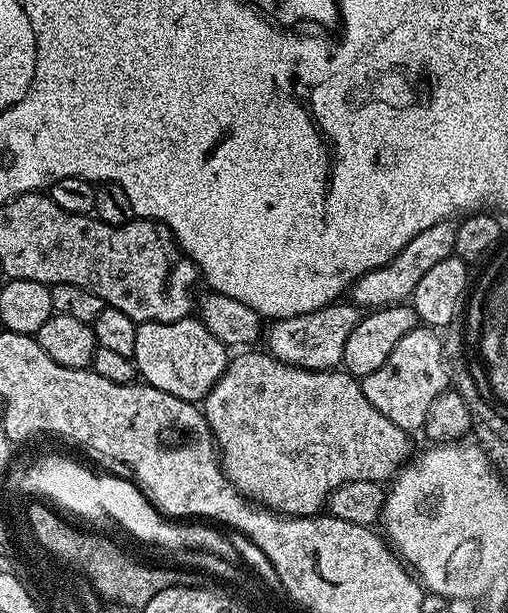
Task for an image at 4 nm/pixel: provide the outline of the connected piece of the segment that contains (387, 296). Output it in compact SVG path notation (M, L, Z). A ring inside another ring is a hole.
M449 219L434 223L434 227L426 227L426 231L414 235L414 239L410 239L410 243L406 243L406 247L402 247L402 251L398 251L398 255L394 255L394 259L390 259L390 263L362 275L353 283L350 290L351 304L371 311L383 309L385 305L407 302L411 298L414 287L418 287L418 282L437 263L442 263L442 259L455 254L456 227L457 222Z

